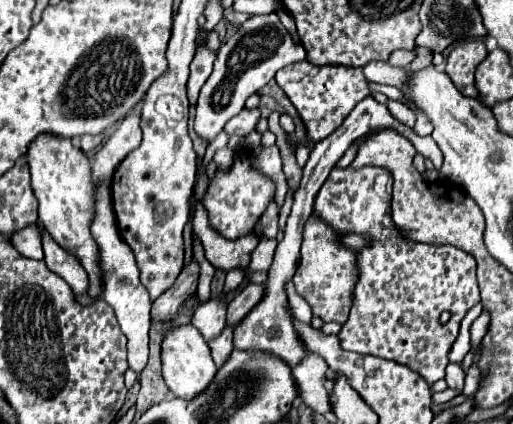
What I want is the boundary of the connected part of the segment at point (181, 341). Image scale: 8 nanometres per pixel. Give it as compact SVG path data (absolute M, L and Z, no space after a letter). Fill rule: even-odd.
M191 324L185 326L175 326L163 332L163 342L161 342L161 374L163 380L167 384L167 388L183 398L183 400L191 400L193 396L201 394L213 380L217 372L217 366L211 358L209 346L205 342L205 338L201 336L201 332L197 332L197 328L193 328Z

